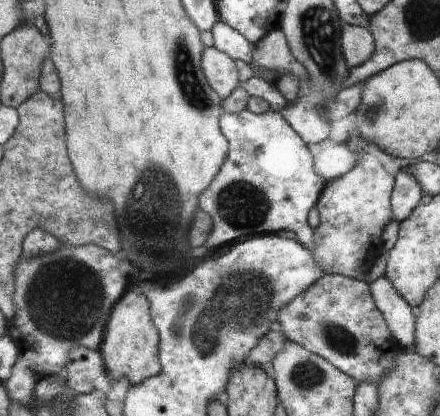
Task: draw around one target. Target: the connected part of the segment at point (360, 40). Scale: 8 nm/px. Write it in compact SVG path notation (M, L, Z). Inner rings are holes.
M343 23L341 47L345 62L353 68L361 66L374 55L376 43L368 28Z

